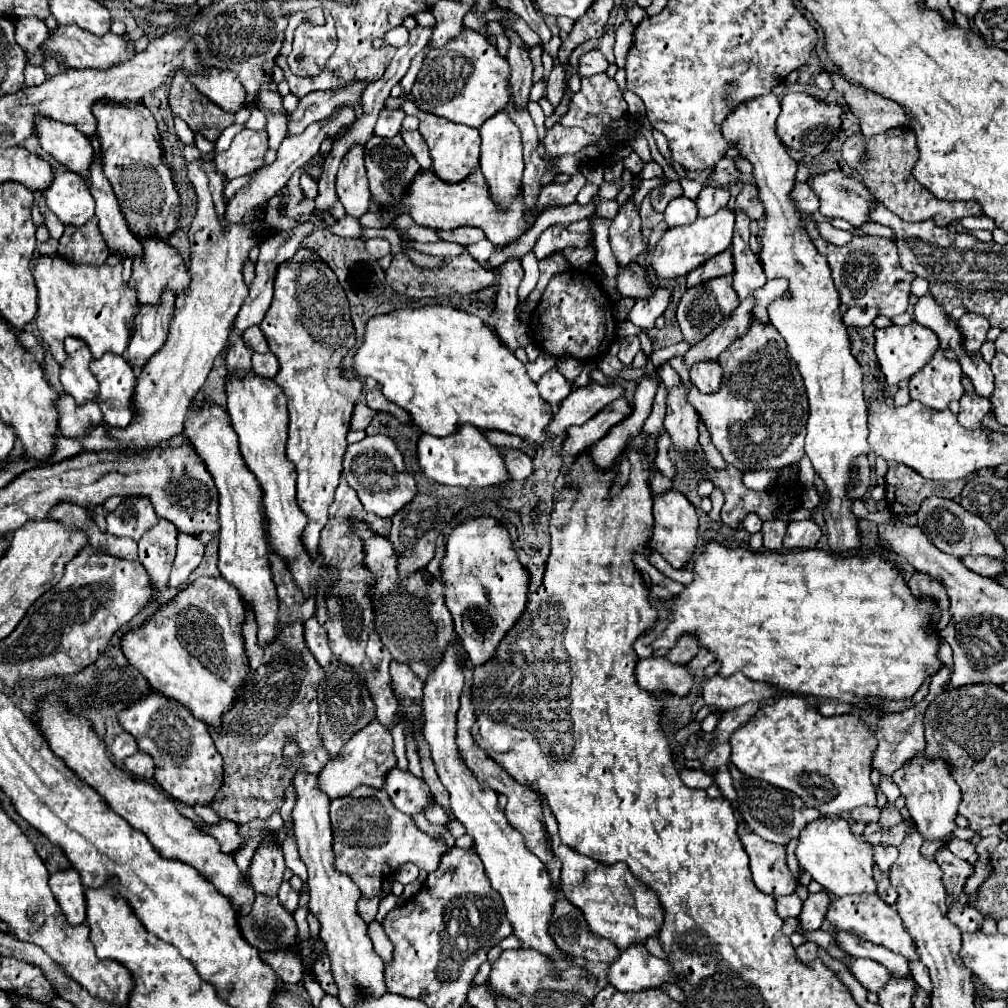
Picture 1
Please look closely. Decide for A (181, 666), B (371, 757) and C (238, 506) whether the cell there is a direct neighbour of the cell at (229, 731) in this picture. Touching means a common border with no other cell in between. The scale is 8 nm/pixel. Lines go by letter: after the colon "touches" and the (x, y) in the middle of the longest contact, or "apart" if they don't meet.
A: touches (244, 657)
B: touches (323, 766)
C: touches (256, 620)

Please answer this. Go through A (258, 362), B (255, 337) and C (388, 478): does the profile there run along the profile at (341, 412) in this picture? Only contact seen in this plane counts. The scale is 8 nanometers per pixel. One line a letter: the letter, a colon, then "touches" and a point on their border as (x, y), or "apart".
A: touches (277, 360)
B: touches (265, 337)
C: touches (343, 460)

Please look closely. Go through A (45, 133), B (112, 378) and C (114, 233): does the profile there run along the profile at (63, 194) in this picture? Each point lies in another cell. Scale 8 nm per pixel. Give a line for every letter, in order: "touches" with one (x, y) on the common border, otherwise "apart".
A: touches (77, 174)
B: apart
C: touches (91, 196)

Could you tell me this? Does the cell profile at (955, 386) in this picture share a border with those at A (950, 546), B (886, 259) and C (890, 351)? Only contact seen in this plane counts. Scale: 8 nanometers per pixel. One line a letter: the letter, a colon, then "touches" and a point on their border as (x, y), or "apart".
A: apart
B: apart
C: touches (925, 363)

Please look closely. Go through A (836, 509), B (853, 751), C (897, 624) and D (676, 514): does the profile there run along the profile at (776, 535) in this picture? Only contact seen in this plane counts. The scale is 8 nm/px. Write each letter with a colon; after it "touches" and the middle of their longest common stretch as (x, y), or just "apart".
A: apart
B: apart
C: touches (771, 551)
D: apart

